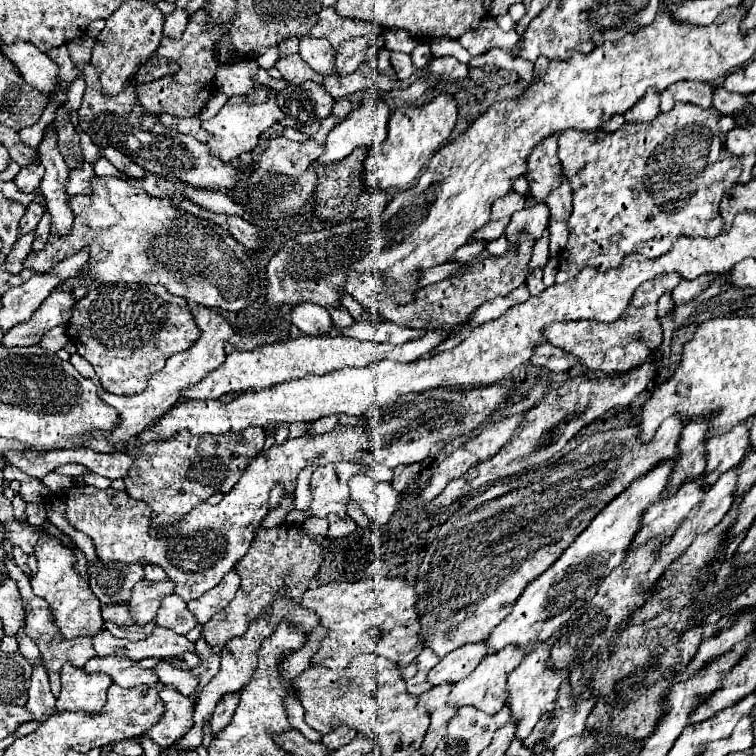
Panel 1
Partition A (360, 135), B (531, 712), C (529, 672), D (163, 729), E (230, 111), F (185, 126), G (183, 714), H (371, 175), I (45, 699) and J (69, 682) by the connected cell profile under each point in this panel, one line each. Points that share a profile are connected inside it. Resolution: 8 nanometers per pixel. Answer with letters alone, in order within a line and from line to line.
A
B C
D G
E
F
H
I
J

